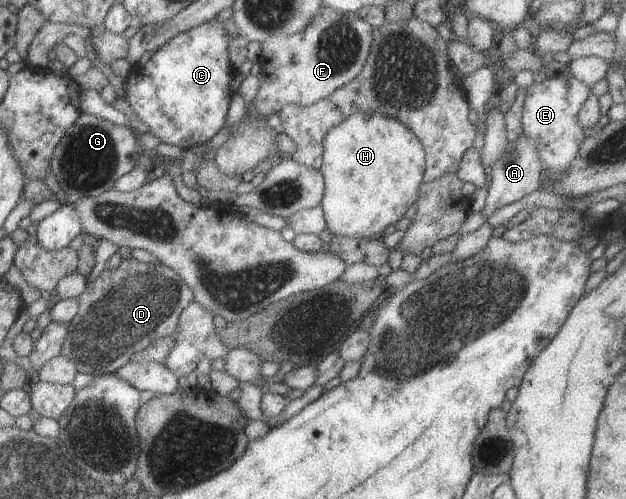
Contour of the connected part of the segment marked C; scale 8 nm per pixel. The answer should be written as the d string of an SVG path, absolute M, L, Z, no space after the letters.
M219 19L203 23L191 31L177 35L171 43L161 47L151 59L143 65L132 65L127 79L127 97L133 113L149 127L149 133L159 137L165 144L176 145L191 150L196 145L204 145L211 141L227 123L231 99L235 91L231 89L231 81L238 69L229 59L231 35Z

